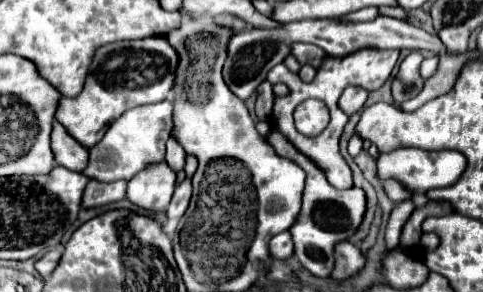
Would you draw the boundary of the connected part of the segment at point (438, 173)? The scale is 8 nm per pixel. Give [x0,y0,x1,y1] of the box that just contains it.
[377,148,467,206]

